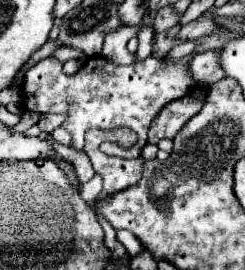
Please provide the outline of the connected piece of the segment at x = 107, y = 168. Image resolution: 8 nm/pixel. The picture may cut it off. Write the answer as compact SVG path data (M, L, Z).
M88 141L86 145L88 157L94 165L94 171L104 179L104 189L102 189L102 199L106 201L110 195L128 189L130 185L138 183L142 175L142 163L144 159L120 159L120 157L108 157L104 155L98 147L96 141Z

